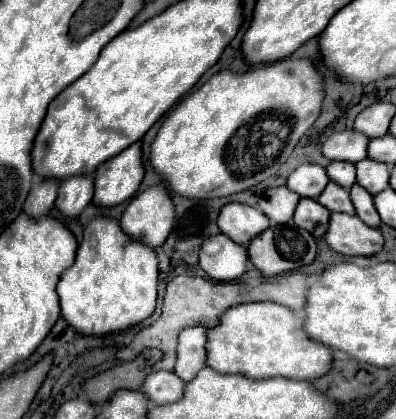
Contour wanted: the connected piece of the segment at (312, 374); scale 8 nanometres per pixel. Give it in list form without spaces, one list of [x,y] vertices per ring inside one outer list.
[[[275,302],[239,304],[225,312],[217,328],[209,330],[209,366],[221,374],[241,374],[247,378],[291,378],[291,380],[315,380],[325,376],[333,364],[333,350],[321,342],[311,340],[303,330],[303,318],[291,308]]]

